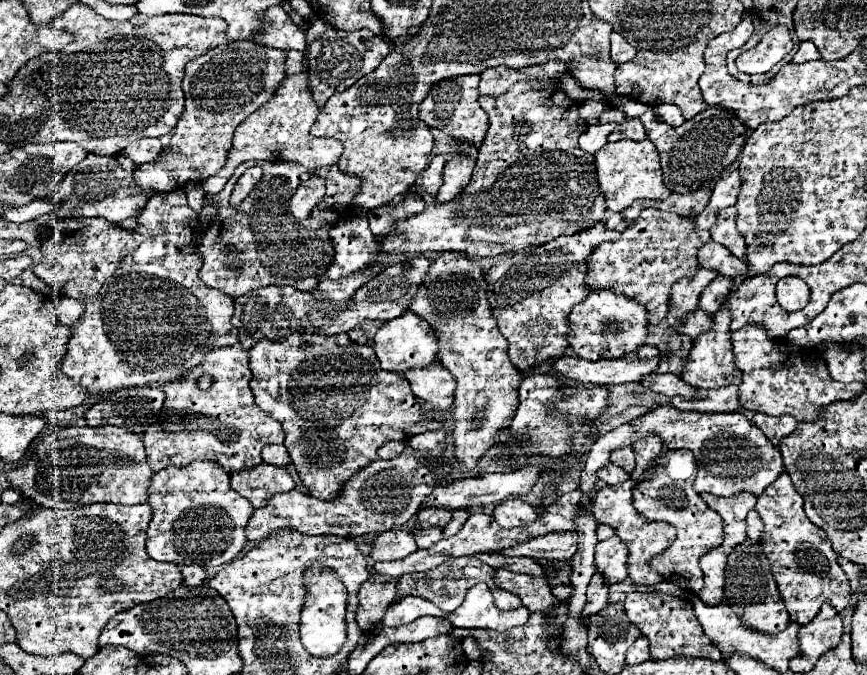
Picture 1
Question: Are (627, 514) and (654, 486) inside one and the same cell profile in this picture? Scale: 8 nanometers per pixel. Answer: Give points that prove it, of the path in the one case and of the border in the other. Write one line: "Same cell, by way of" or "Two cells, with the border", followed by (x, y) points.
Two cells, with the border (636, 482), (632, 492), (635, 509), (643, 517), (670, 523), (677, 530), (675, 542), (671, 545), (671, 548), (655, 557), (651, 564)

